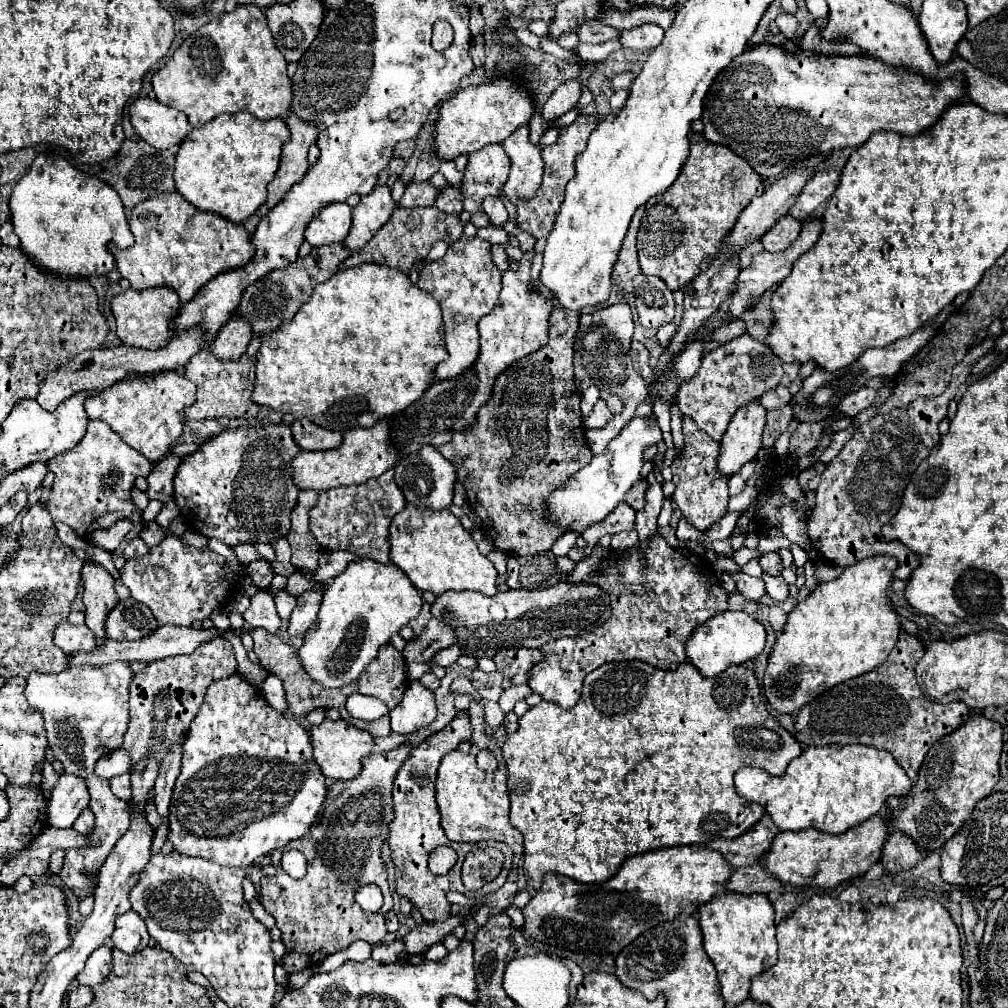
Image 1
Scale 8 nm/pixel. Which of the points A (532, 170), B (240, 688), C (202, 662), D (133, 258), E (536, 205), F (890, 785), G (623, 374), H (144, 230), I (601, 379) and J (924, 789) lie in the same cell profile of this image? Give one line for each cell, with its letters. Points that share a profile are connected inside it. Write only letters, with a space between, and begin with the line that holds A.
A
B
C
D H
E
F
G I
J

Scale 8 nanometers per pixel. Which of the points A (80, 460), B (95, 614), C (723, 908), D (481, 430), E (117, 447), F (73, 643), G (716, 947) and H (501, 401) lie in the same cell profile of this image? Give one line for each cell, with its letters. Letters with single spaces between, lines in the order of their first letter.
A E
B
C G
D H
F

